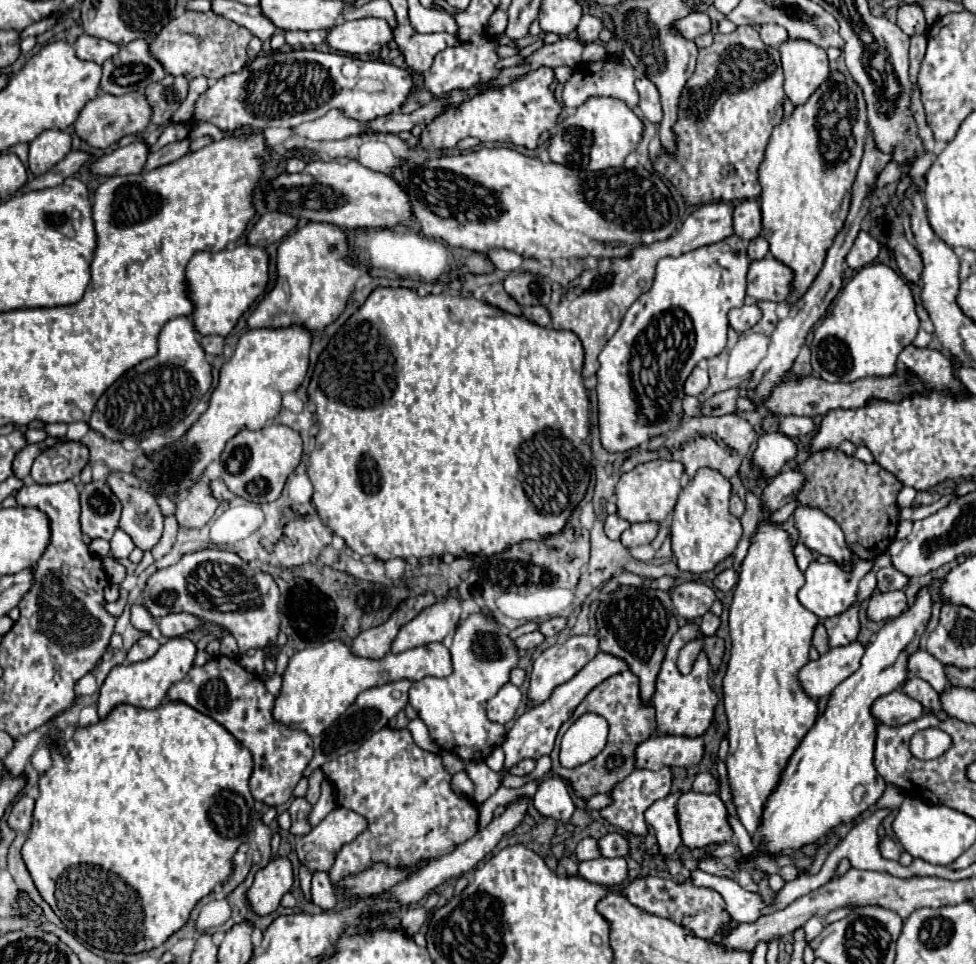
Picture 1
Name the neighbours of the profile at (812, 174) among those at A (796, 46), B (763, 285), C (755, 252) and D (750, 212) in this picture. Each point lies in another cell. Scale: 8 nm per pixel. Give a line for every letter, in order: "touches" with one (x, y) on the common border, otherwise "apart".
A: touches (815, 90)
B: touches (787, 267)
C: touches (767, 242)
D: touches (761, 216)

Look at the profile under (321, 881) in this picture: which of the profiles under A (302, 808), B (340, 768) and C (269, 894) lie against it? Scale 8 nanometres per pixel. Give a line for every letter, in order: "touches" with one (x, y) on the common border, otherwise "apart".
A: apart
B: touches (329, 878)
C: apart

